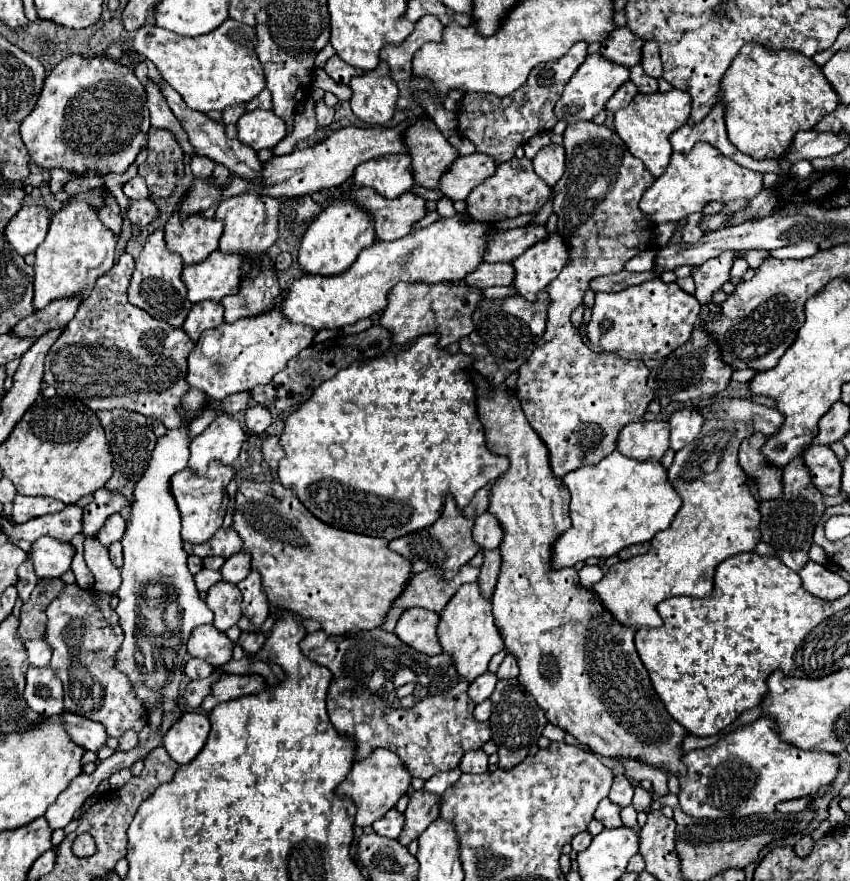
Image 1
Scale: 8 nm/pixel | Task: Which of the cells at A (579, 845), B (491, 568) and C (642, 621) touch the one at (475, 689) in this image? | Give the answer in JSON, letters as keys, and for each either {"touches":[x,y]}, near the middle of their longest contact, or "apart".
{"A":"apart","B":"apart","C":"apart"}

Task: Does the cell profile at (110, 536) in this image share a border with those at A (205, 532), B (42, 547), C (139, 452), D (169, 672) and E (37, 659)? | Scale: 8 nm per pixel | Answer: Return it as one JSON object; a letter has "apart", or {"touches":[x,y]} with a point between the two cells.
{"A":"apart","B":"apart","C":"apart","D":{"touches":[124,533]},"E":"apart"}

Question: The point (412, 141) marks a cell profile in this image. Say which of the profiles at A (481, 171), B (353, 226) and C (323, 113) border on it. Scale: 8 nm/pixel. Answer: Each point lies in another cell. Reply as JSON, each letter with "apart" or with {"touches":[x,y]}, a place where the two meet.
{"A":{"touches":[445,170]},"B":"apart","C":"apart"}

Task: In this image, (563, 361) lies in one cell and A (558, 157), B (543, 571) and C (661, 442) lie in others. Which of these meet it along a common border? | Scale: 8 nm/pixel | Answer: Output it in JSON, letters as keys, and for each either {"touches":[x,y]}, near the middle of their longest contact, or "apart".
{"A":{"touches":[564,167]},"B":{"touches":[536,434]},"C":{"touches":[623,428]}}

